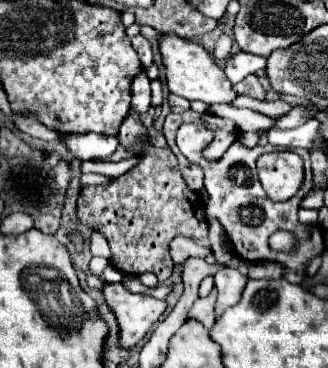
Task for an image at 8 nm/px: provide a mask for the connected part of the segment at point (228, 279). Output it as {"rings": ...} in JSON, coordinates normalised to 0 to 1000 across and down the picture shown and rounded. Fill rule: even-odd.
{"rings":[[[683,726],[652,747],[652,758],[659,758],[659,785],[665,785],[665,813],[659,813],[652,845],[659,845],[659,861],[671,861],[695,834],[726,823],[756,753],[732,747],[726,731]]]}

